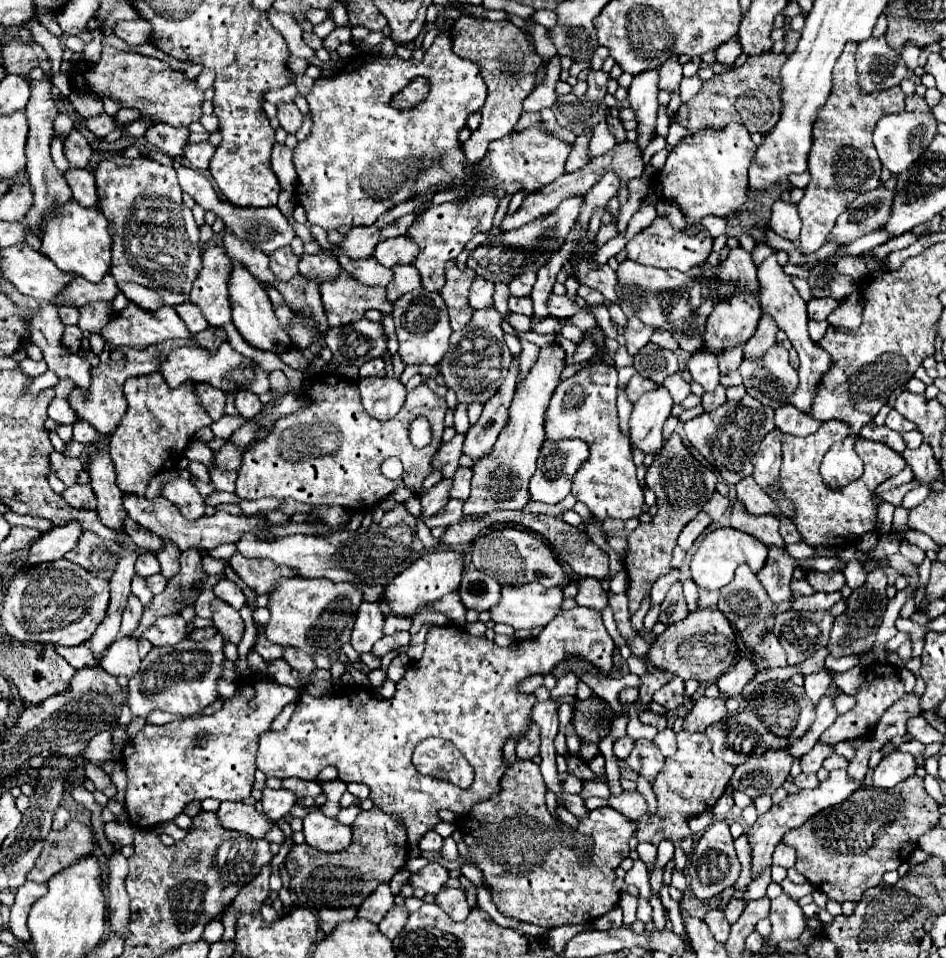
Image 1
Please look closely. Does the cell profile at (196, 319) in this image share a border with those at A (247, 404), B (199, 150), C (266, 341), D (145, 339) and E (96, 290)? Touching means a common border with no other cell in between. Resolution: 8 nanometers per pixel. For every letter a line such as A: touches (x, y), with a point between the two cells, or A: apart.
A: apart
B: apart
C: apart
D: touches (182, 320)
E: apart

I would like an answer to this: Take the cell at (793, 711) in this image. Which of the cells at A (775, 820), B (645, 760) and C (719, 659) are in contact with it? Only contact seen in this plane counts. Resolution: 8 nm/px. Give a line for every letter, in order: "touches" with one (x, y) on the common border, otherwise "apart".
A: apart
B: apart
C: apart

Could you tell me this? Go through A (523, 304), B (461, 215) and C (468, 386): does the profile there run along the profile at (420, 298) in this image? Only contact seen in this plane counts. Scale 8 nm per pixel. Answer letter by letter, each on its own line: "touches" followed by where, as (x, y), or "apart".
A: apart
B: touches (430, 290)
C: touches (448, 348)

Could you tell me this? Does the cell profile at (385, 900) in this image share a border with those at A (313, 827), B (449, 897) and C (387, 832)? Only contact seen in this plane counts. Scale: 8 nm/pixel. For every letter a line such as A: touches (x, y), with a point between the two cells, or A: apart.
A: apart
B: apart
C: touches (371, 893)

